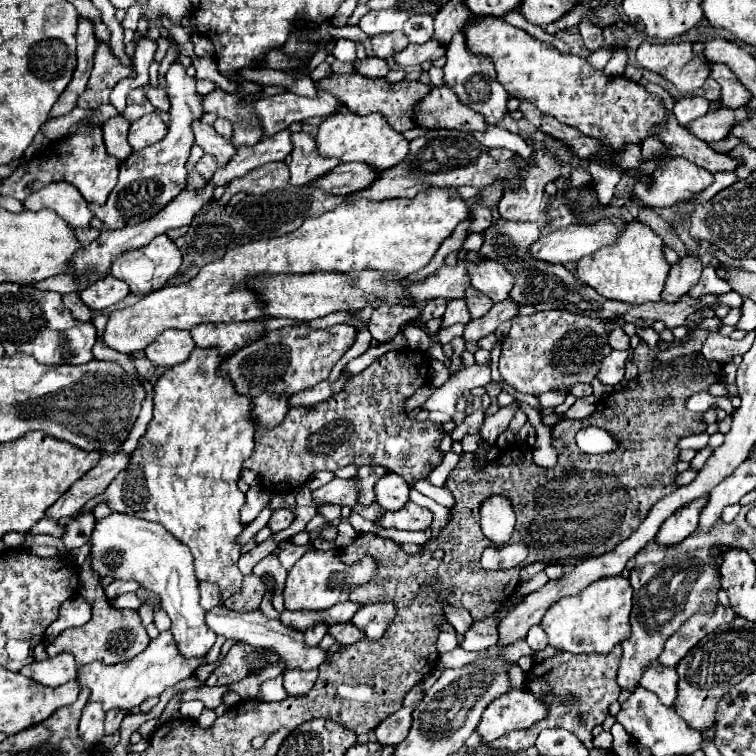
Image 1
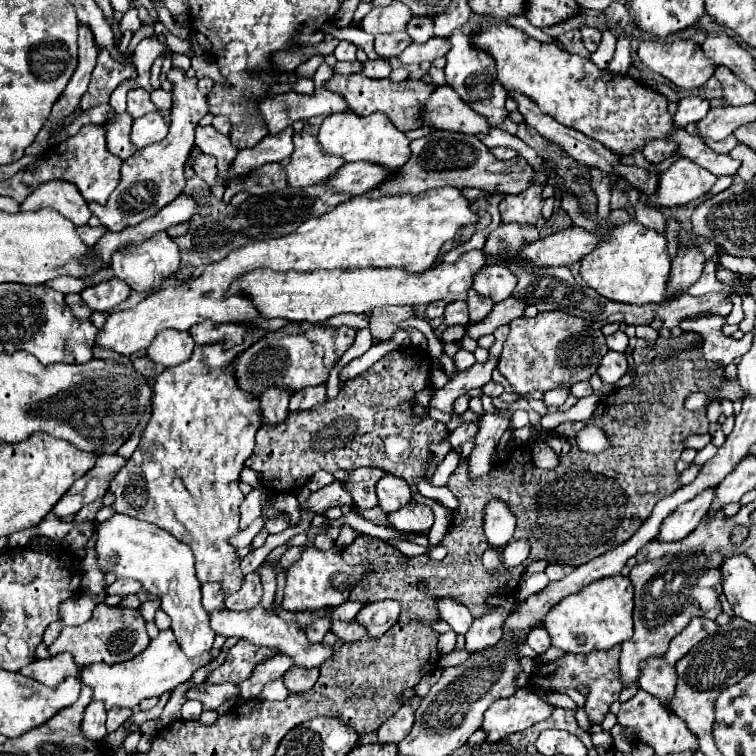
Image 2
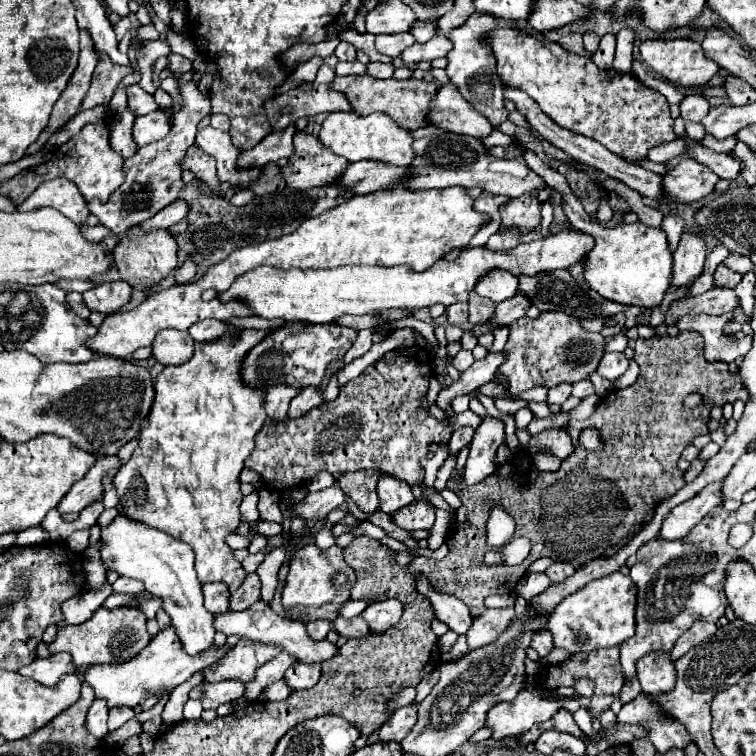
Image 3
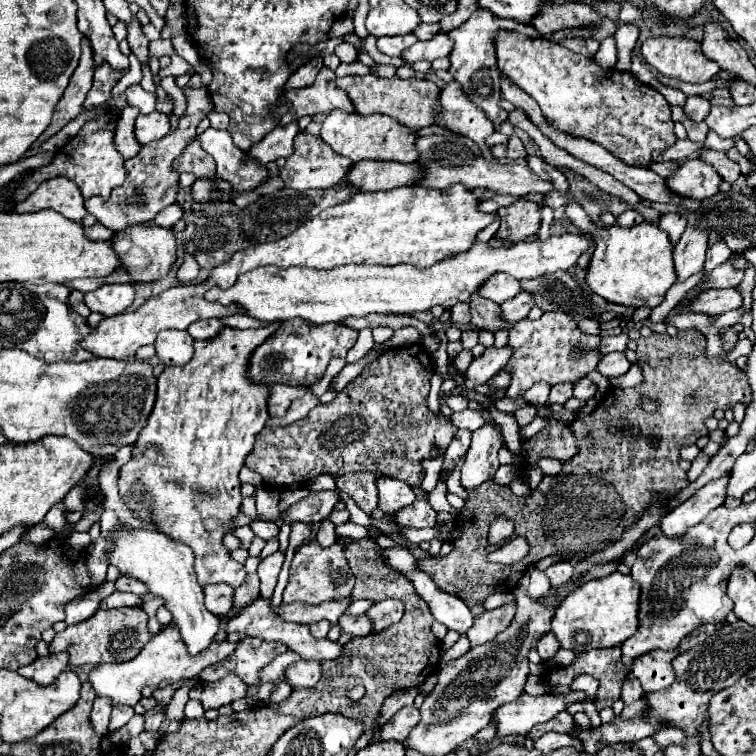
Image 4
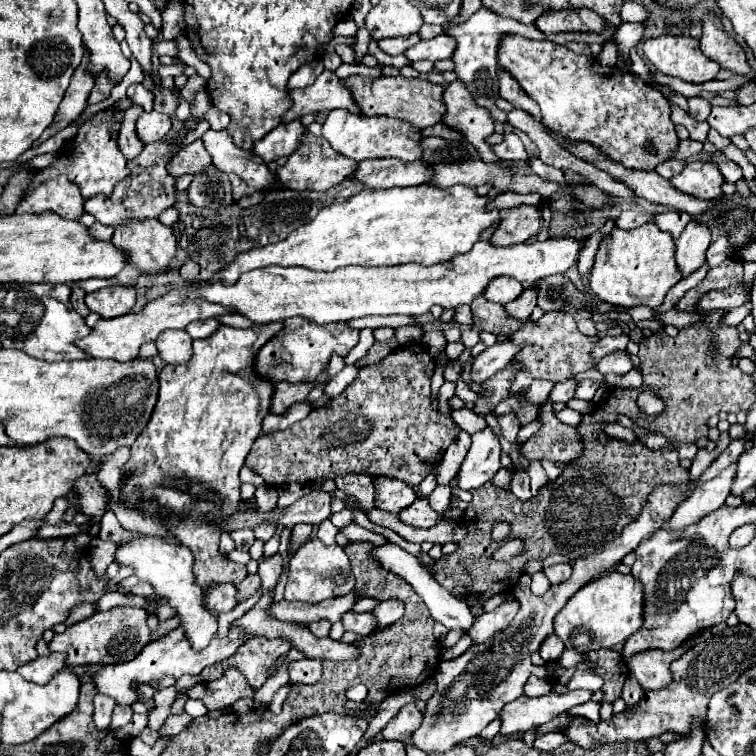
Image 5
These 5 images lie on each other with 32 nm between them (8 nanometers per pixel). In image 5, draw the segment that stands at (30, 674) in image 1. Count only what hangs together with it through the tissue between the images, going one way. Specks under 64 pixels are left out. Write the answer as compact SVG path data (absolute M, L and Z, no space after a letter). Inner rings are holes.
M50 654L50 656L38 656L36 660L24 664L18 668L18 672L24 676L24 680L34 684L46 684L58 670L66 666L64 654Z

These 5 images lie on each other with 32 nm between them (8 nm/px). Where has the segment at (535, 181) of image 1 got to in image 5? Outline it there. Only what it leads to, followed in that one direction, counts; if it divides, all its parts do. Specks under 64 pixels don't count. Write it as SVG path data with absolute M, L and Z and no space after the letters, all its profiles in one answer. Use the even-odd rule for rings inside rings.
M520 206L512 210L500 210L500 226L494 230L488 242L494 246L514 246L540 232L540 208Z

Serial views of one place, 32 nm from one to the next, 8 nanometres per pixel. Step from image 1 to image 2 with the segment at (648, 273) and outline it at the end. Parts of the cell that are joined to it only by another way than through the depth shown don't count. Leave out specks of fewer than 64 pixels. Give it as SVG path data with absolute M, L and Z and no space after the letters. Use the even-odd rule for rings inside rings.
M628 222L622 226L612 228L610 232L600 232L604 240L588 254L582 258L582 268L580 274L584 282L594 288L600 296L614 300L614 302L624 302L624 304L660 304L664 300L664 288L668 284L670 276L670 256L666 252L666 238L664 234L650 230L642 226L640 222Z

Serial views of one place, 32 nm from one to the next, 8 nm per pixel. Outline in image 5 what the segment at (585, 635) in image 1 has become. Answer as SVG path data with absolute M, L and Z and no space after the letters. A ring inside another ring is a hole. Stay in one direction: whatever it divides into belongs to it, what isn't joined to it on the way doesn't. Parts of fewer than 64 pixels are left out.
M610 572L592 580L588 588L576 592L560 610L554 620L556 636L578 652L592 652L600 648L610 649L620 642L626 642L642 626L644 616L644 588L634 576L624 576L620 572Z

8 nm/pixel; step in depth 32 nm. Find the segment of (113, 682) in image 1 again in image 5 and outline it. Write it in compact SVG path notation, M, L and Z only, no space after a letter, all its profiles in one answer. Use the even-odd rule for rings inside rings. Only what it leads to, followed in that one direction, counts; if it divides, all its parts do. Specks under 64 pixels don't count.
M176 628L174 632L170 632L166 638L150 642L144 646L144 650L140 652L140 656L136 656L130 662L124 664L112 664L112 666L102 666L96 674L94 674L94 684L98 688L100 694L112 696L118 704L132 704L138 700L138 694L132 688L132 682L138 684L150 684L152 680L162 680L164 676L172 676L172 678L180 678L184 674L200 674L206 666L212 666L216 662L226 660L228 656L232 656L246 640L250 640L254 636L238 636L236 640L230 638L212 638L212 644L208 644L208 648L200 650L200 652L192 652L192 646L184 640L184 632L180 632L180 628Z

